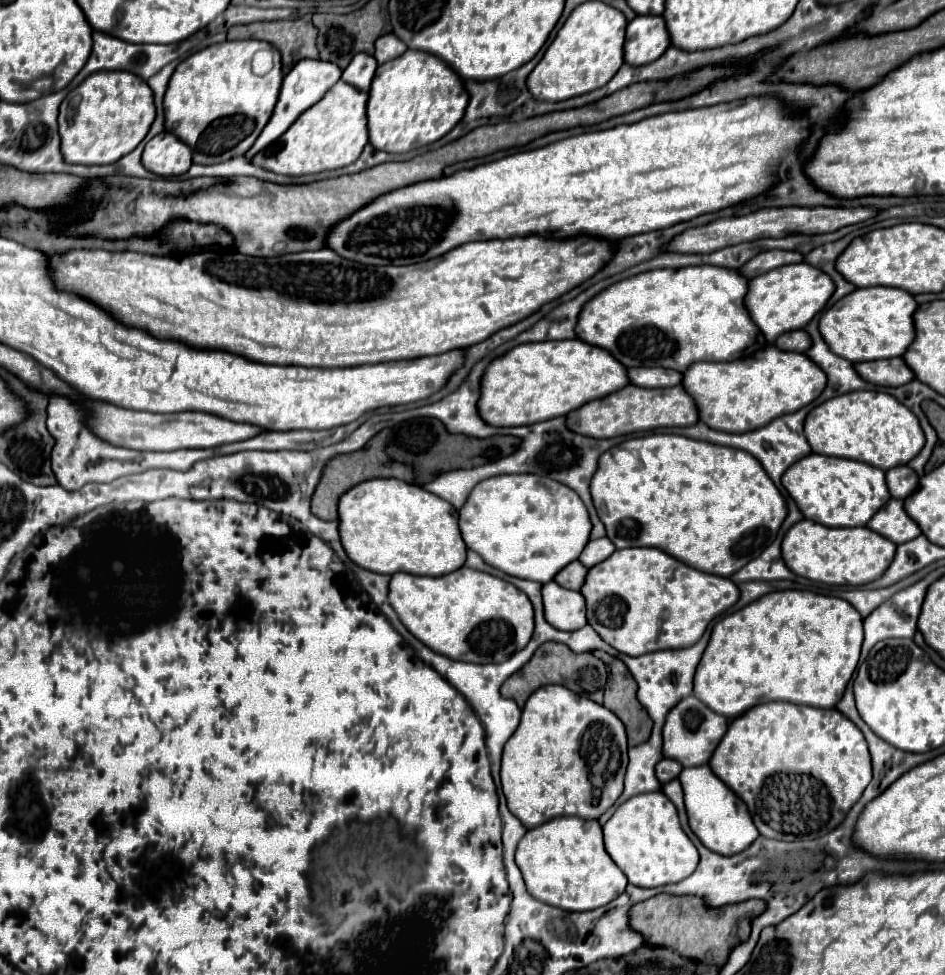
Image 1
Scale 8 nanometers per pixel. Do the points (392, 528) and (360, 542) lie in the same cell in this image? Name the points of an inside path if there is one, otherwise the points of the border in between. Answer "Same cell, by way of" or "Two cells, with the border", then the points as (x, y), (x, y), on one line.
Same cell, by way of (377, 534)

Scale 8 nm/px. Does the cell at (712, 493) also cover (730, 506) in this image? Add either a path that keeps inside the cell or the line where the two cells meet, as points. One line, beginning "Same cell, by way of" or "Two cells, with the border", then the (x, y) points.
Same cell, by way of (723, 500)

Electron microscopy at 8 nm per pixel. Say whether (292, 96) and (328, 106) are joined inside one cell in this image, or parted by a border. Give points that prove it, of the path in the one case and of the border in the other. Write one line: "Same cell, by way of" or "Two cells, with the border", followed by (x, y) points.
Two cells, with the border (252, 160), (258, 152), (266, 149), (271, 143), (279, 139), (311, 105), (320, 101), (323, 95), (328, 93), (329, 89), (337, 81), (341, 80)

